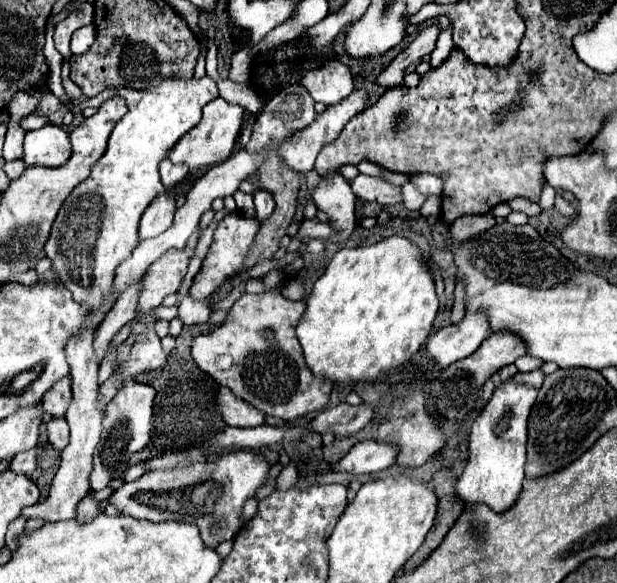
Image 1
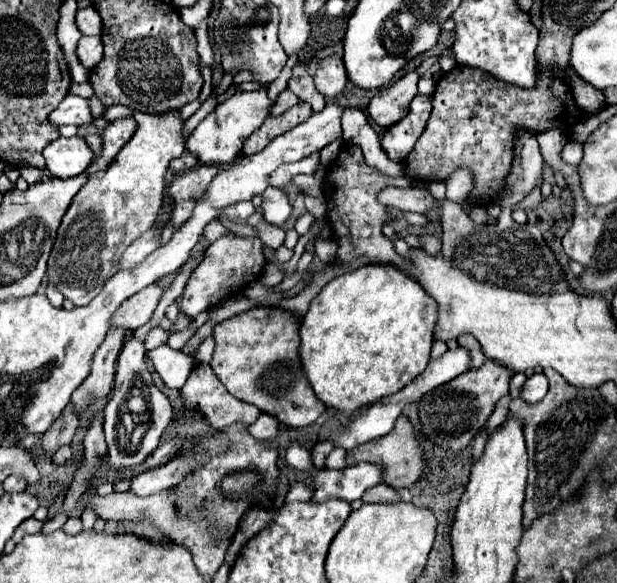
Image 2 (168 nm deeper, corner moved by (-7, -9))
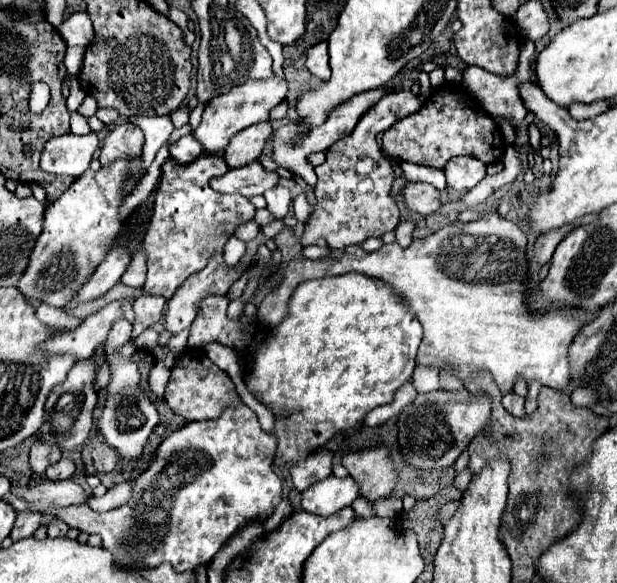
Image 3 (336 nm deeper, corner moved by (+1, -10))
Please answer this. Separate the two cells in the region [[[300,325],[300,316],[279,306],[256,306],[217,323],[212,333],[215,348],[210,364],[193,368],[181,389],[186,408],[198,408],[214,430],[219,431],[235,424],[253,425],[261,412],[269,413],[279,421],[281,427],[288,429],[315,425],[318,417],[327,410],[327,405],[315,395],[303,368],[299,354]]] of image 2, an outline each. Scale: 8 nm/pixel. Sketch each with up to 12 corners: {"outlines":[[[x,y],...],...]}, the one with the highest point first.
{"outlines":[[[256,306],[217,323],[210,366],[288,429],[327,405],[299,354],[300,316]],[[210,364],[181,389],[214,430],[253,425],[262,412],[229,393]]]}

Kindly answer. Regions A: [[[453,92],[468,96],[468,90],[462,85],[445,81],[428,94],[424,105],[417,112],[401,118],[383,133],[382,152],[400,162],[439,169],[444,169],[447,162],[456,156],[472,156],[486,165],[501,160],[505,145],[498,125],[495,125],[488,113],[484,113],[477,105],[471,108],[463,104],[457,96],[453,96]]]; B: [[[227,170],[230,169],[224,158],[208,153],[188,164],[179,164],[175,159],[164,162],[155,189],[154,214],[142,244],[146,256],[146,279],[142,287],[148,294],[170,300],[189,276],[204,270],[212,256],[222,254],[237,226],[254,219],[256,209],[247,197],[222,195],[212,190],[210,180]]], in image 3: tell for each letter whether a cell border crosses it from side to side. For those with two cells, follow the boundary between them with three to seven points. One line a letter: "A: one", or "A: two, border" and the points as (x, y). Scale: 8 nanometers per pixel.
A: one
B: one

